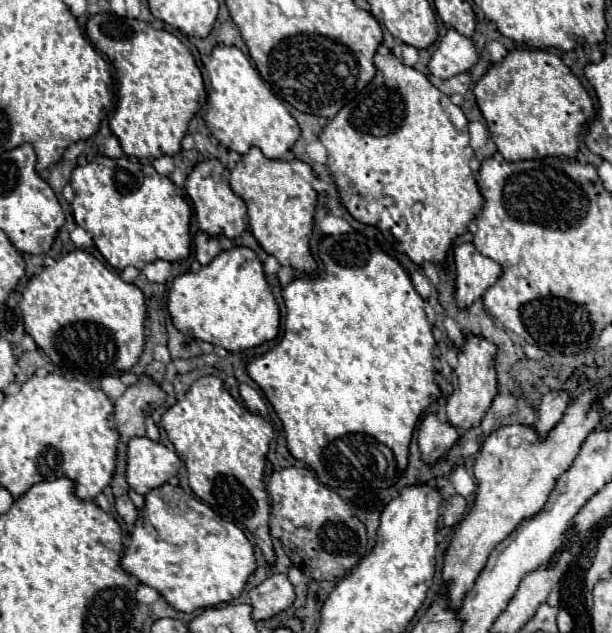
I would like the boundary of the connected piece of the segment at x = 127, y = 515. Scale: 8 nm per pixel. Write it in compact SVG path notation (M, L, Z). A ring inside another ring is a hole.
M122 495L122 497L116 499L116 511L118 511L118 515L120 515L128 525L134 525L136 519L138 519L138 509L136 509L136 505L130 501L128 495Z

